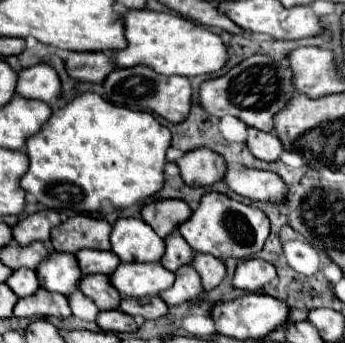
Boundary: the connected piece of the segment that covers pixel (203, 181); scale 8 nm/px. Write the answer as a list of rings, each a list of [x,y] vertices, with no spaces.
[[[197,148],[187,152],[177,160],[181,178],[189,186],[211,186],[223,180],[223,170],[227,170],[227,162],[221,154],[209,148]]]

